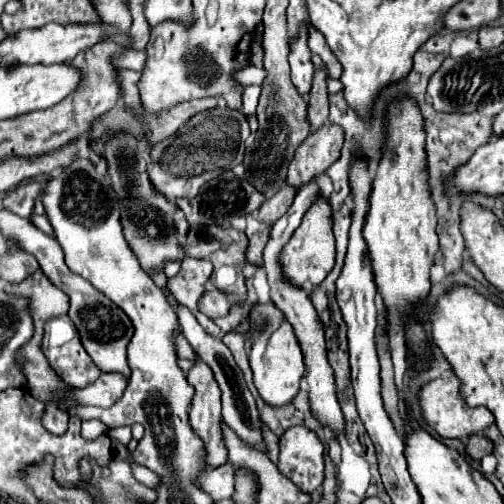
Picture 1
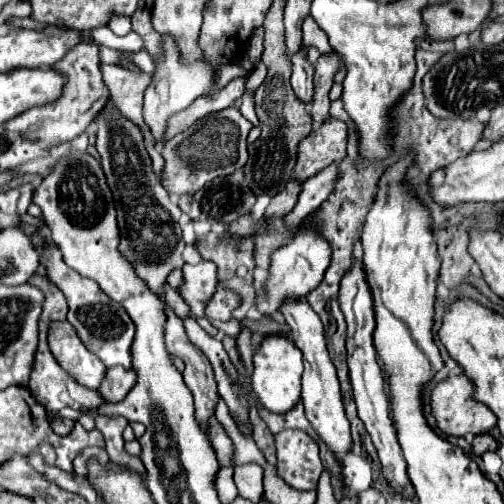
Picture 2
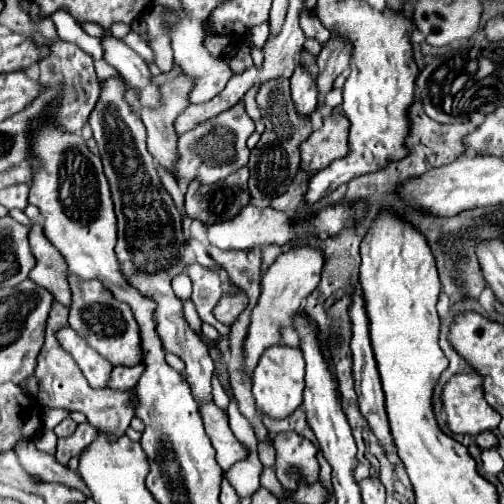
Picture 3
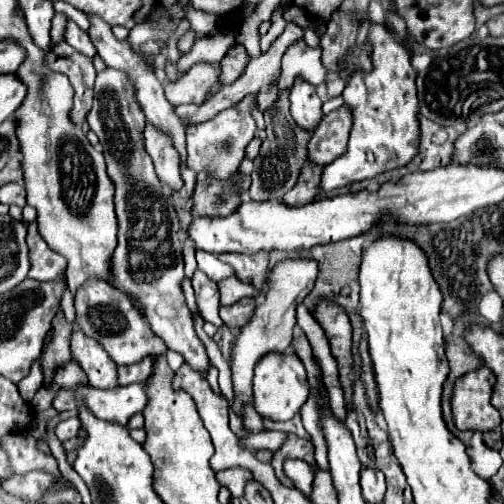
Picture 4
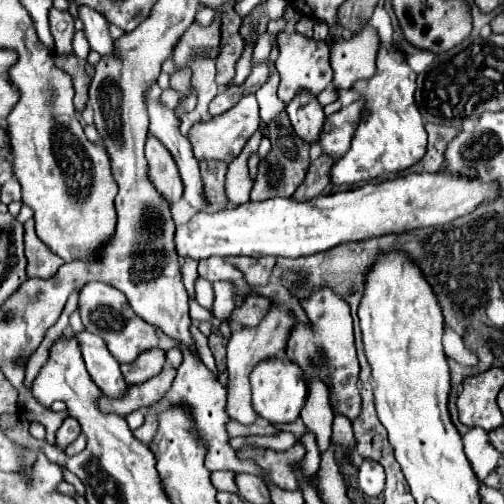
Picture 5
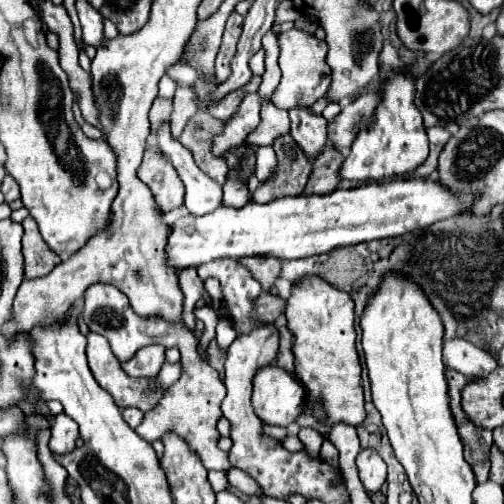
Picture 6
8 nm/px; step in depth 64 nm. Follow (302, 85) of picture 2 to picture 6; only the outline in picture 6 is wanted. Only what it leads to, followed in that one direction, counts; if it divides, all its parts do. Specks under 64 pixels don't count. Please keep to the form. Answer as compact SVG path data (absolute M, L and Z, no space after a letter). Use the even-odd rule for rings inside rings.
M292 108L290 112L290 134L298 146L314 156L328 140L326 136L326 118L322 114L312 114L308 108Z

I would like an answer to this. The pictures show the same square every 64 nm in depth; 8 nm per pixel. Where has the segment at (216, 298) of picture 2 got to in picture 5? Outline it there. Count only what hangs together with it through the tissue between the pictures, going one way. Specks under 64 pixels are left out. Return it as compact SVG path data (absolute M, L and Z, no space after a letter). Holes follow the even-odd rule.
M250 294L248 300L244 300L244 304L240 304L240 308L232 310L228 322L232 322L234 326L254 326L268 312L268 308L270 308L268 302L270 302L268 298Z

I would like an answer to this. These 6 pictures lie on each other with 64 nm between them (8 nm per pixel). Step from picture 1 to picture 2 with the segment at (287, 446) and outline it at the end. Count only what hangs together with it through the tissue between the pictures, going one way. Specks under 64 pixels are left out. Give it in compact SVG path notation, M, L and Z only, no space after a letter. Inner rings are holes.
M284 430L276 436L278 474L296 490L316 490L324 466L316 452L316 440L300 430Z

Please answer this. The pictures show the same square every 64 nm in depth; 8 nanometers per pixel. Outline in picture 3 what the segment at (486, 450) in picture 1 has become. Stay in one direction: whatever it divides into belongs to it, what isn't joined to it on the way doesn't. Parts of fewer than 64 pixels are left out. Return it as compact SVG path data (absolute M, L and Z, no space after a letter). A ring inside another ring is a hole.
M482 432L476 436L476 446L480 450L488 450L488 448L496 448L498 446L498 438L492 432Z

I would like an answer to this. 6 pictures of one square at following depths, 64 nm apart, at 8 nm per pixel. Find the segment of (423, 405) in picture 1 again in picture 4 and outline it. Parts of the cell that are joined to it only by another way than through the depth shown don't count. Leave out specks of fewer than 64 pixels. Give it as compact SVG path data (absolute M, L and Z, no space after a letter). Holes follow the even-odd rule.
M476 368L454 382L452 416L458 430L486 432L500 426L500 412L490 404L492 386L488 368Z

